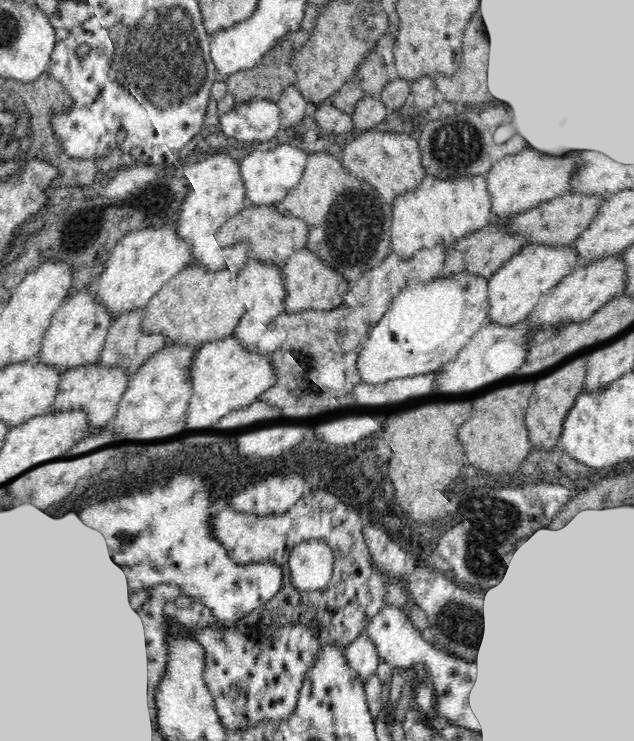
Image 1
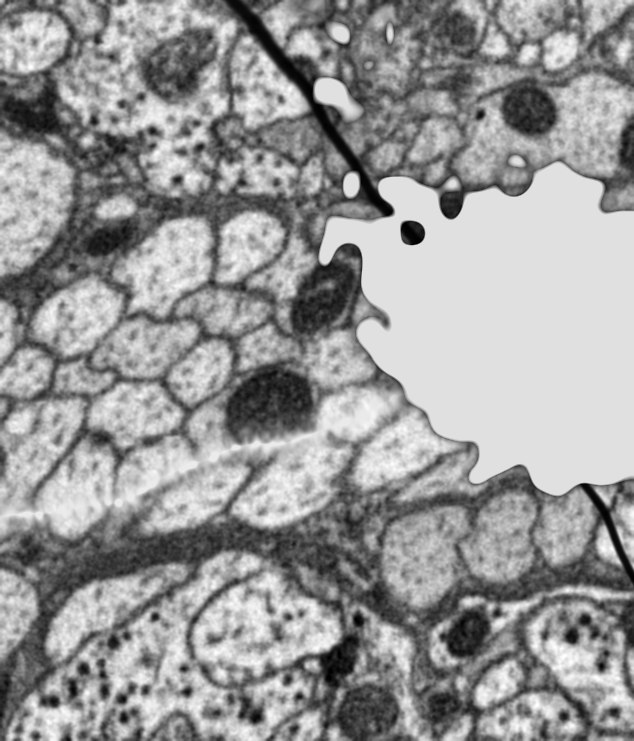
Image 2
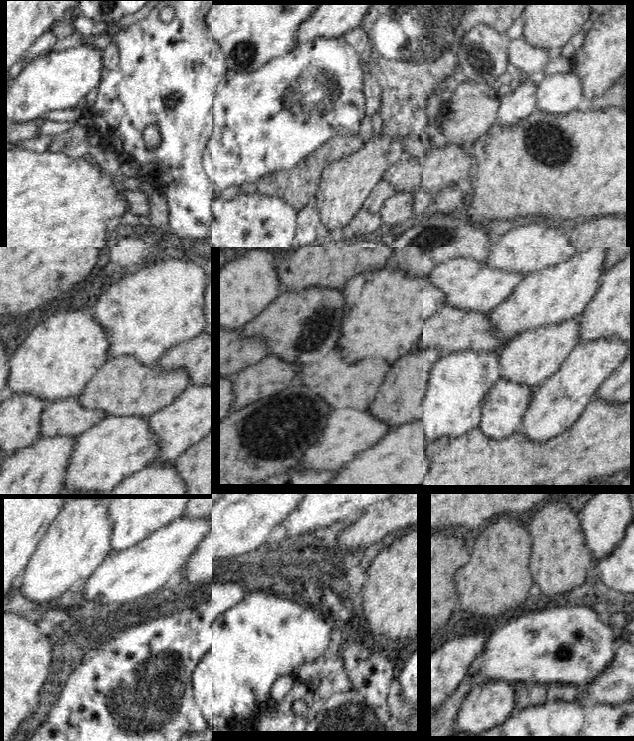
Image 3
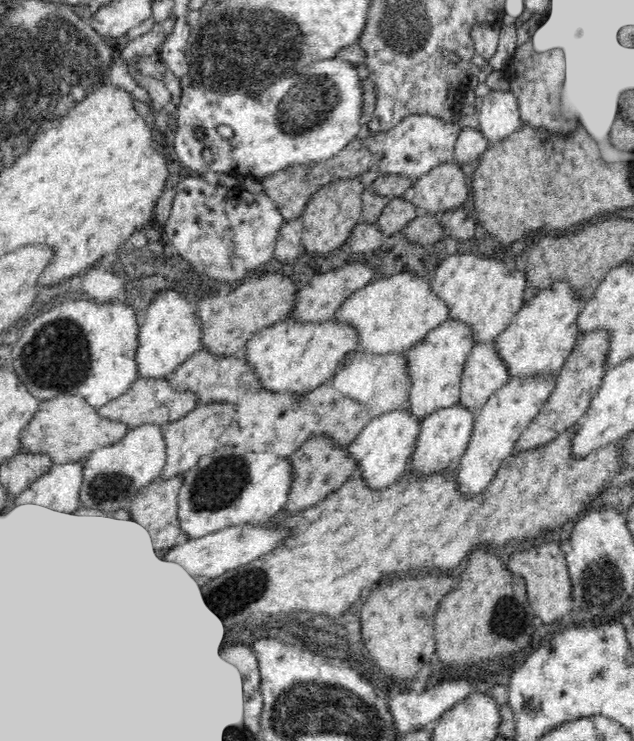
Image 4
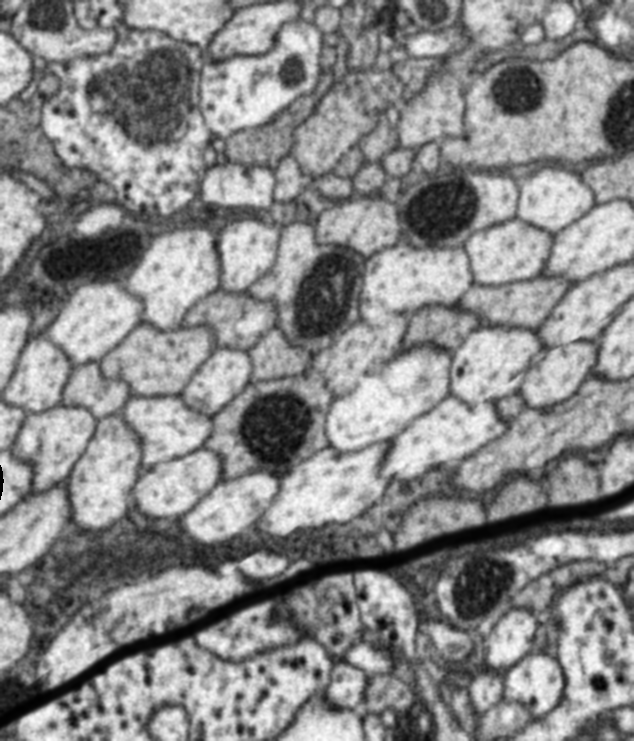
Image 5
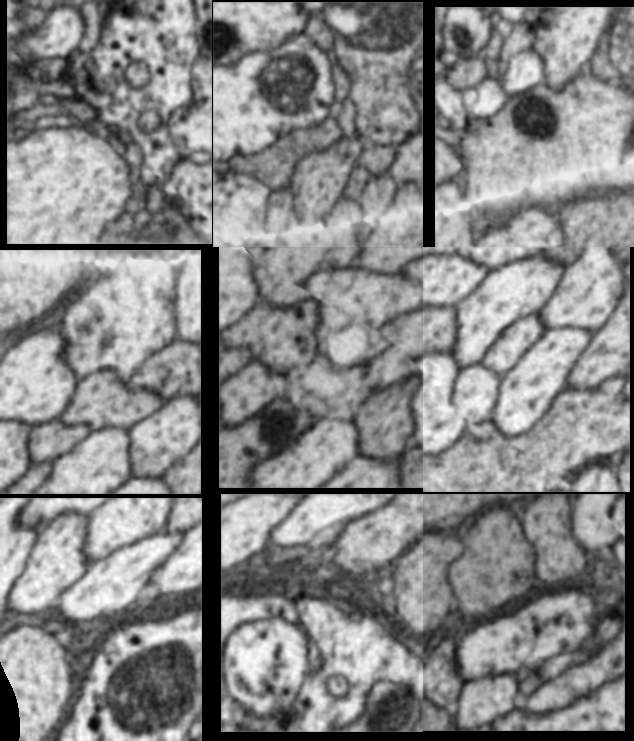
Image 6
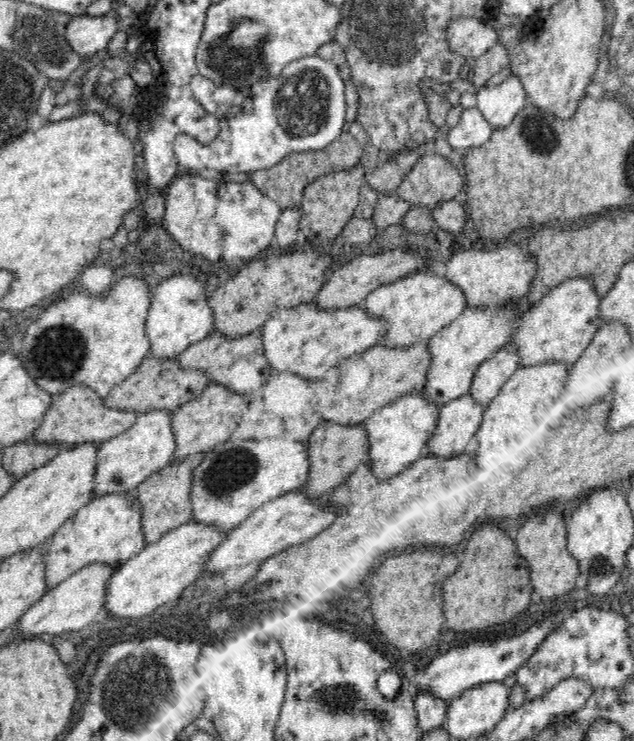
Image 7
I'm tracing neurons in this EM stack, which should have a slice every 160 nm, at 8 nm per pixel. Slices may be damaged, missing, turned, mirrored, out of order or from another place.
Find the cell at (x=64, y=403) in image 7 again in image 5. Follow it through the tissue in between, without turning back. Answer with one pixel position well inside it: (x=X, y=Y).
(x=159, y=363)

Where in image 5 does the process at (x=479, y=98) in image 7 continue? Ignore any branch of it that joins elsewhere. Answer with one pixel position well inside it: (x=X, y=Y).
(x=560, y=16)

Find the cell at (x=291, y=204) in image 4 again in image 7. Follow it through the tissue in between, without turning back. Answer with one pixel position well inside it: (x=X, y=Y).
(x=287, y=178)

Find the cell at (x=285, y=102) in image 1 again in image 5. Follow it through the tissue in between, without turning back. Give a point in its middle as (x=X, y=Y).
(x=288, y=183)

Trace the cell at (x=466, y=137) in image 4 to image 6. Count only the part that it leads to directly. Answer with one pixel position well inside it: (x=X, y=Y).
(x=488, y=99)

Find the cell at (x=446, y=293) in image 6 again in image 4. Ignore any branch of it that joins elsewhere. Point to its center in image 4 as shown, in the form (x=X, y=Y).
(x=393, y=314)

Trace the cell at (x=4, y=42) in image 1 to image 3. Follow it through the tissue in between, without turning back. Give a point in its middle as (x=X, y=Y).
(x=57, y=81)

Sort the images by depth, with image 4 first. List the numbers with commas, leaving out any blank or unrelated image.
4, 7, 6, 3, 2, 5, 1

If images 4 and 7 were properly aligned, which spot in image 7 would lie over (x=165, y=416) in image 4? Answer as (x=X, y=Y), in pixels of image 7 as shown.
(x=158, y=417)

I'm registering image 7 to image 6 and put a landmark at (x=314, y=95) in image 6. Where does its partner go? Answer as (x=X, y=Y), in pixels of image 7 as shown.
(x=322, y=103)

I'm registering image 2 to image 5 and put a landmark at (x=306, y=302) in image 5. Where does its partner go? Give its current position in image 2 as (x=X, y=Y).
(x=320, y=280)

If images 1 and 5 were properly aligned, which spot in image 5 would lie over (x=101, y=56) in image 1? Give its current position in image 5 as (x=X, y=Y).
(x=69, y=82)

